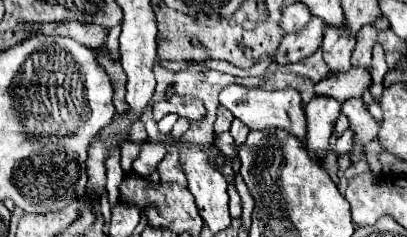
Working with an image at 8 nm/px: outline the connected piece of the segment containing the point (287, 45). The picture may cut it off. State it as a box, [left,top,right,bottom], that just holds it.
[274,16,326,64]

